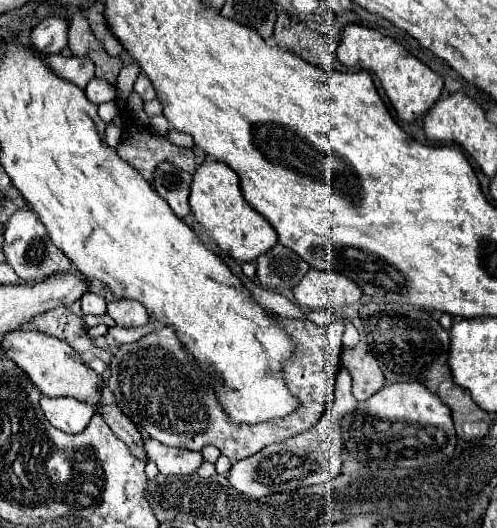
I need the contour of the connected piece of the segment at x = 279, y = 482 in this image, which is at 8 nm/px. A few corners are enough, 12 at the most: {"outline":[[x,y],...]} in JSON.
{"outline":[[348,371],[313,429],[235,461],[229,485],[261,499],[341,471]]}

